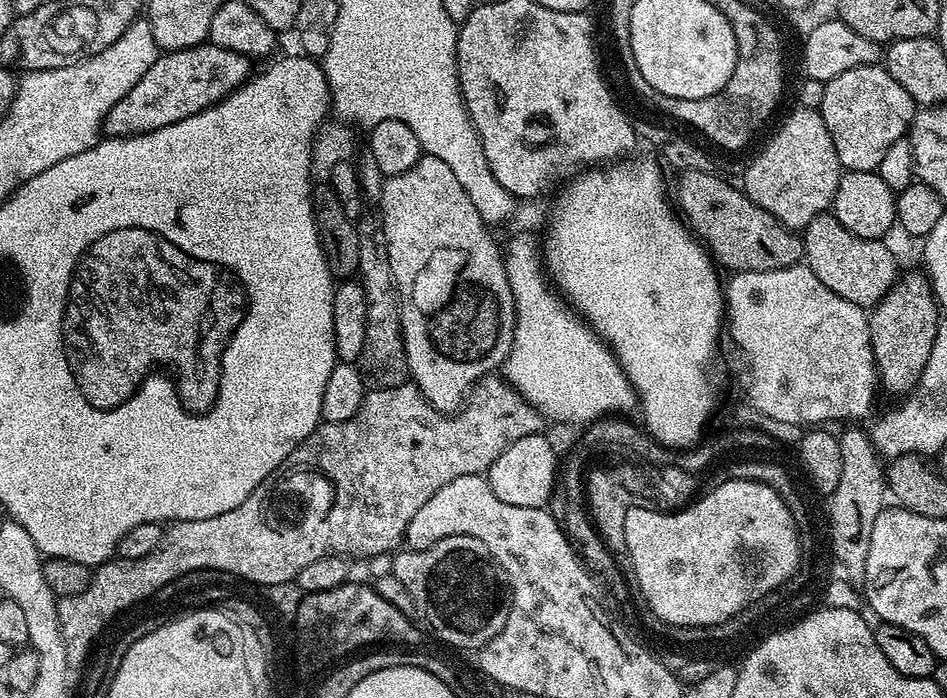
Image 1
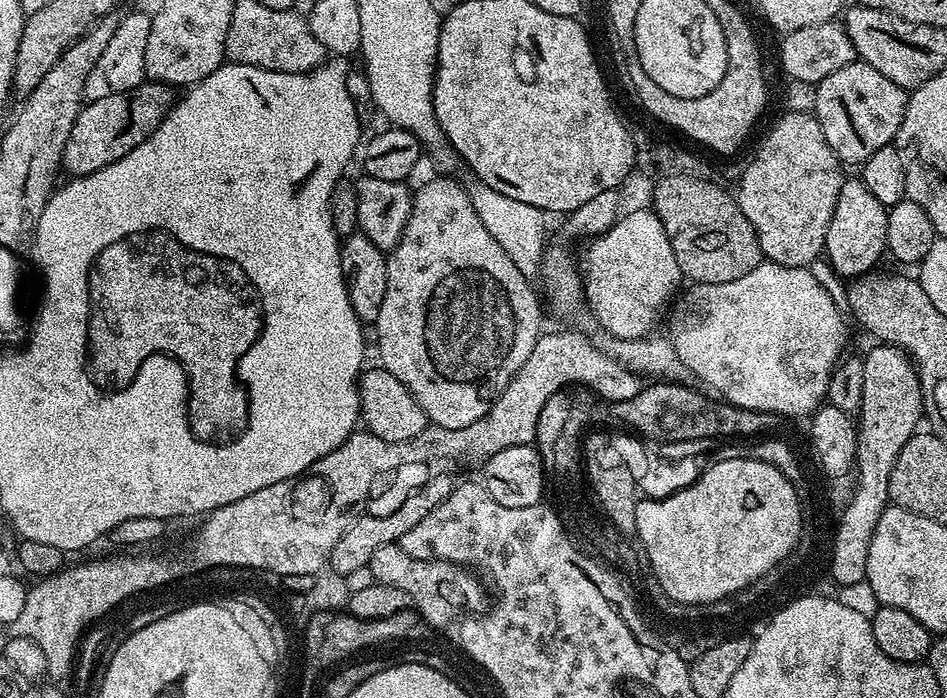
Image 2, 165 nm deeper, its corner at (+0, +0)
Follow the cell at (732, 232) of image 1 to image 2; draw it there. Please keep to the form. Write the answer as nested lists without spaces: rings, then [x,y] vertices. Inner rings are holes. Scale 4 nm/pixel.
[[[663,175],[655,181],[651,203],[666,230],[666,238],[670,238],[685,281],[692,284],[734,282],[734,278],[750,274],[762,262],[754,226],[742,214],[731,191],[688,175]]]

